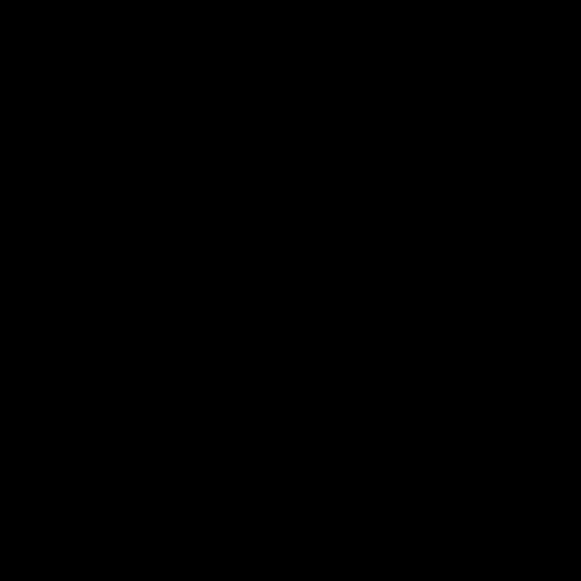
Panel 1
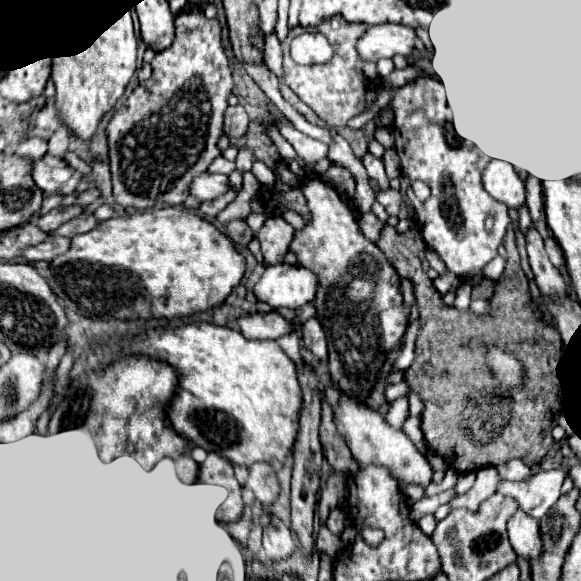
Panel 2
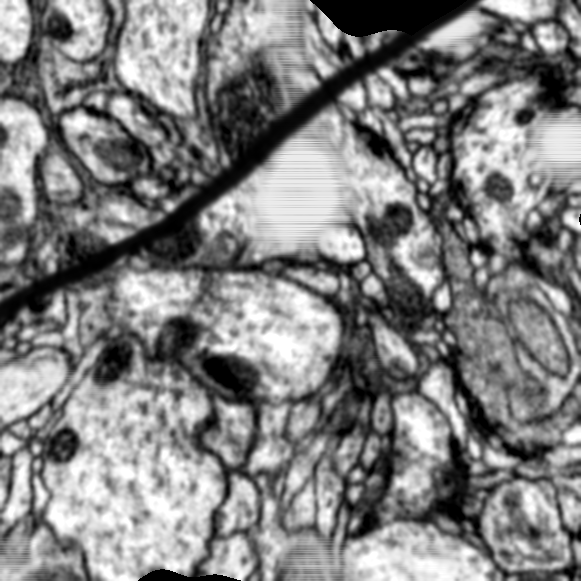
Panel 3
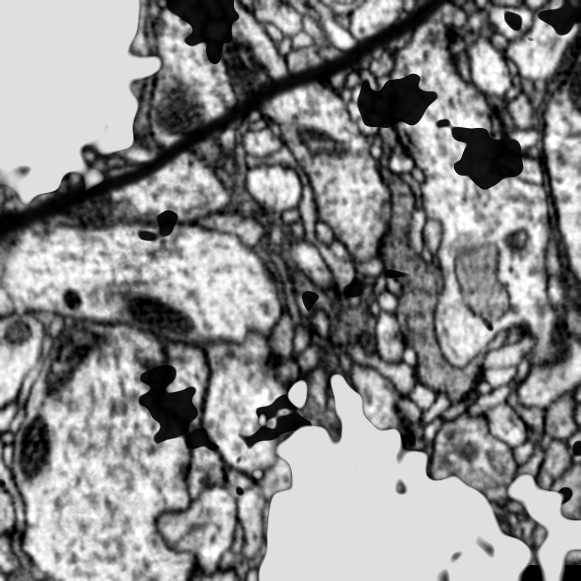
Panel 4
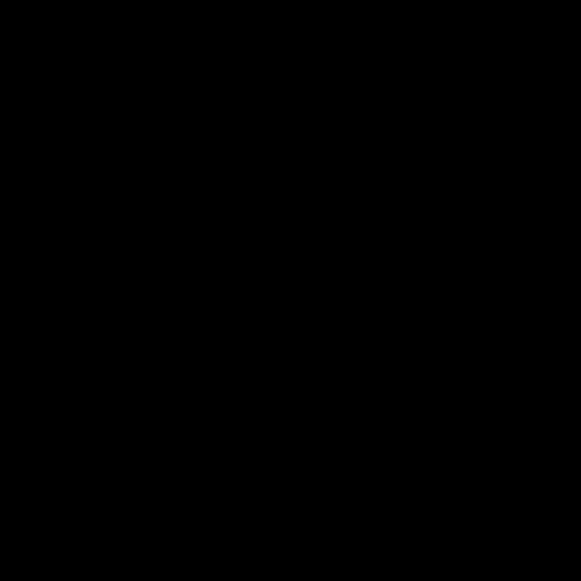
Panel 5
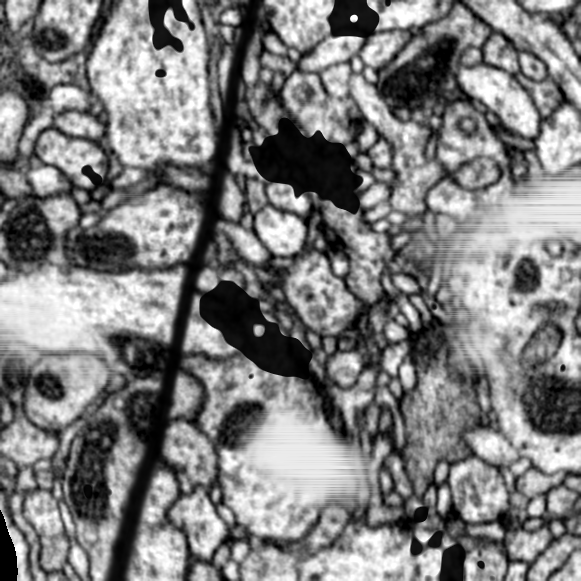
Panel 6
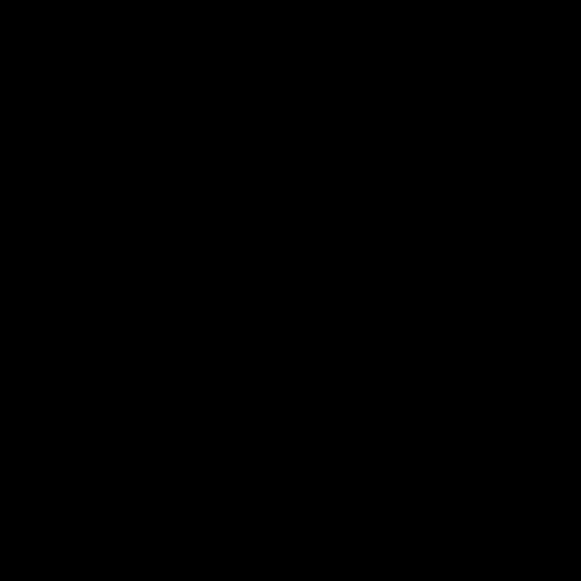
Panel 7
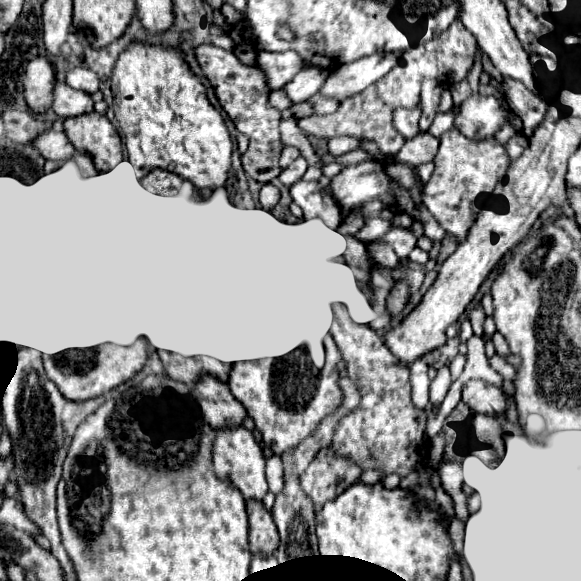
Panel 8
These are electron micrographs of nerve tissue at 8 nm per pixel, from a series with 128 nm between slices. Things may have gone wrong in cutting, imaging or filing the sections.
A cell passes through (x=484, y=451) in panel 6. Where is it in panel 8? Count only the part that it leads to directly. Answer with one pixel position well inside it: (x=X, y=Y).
(x=484, y=398)

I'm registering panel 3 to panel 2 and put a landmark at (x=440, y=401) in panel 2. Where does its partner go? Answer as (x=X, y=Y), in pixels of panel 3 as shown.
(x=490, y=367)

